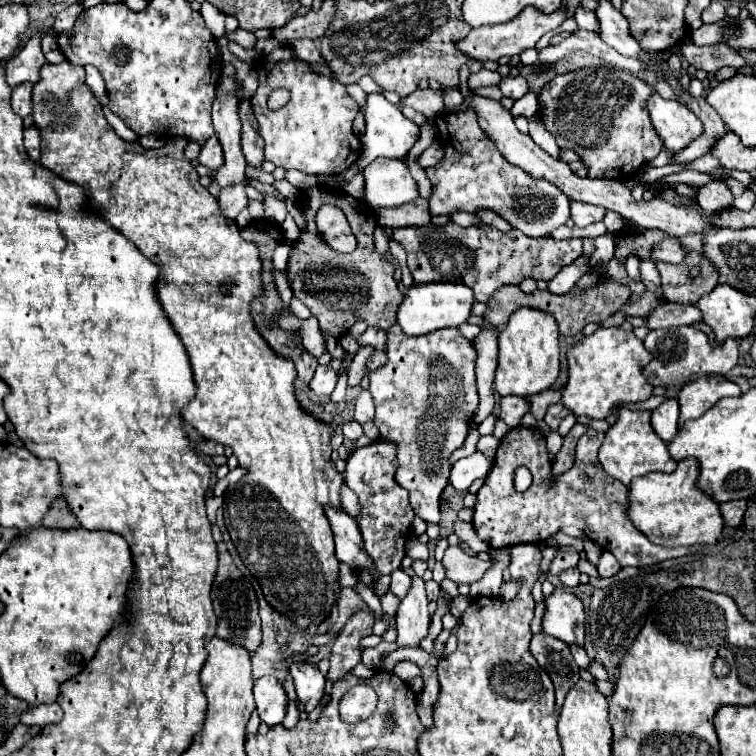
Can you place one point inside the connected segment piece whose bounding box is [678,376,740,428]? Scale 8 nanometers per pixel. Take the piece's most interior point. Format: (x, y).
(696, 397)

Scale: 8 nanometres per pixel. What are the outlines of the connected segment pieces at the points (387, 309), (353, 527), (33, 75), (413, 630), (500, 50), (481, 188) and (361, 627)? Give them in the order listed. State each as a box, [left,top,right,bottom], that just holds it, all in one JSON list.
[[286,184,402,340],[324,506,372,570],[6,30,52,88],[396,576,430,646],[456,8,564,62],[426,110,570,236],[328,610,374,680]]

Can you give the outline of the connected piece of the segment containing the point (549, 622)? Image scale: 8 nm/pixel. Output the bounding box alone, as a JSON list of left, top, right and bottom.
[542,588,584,646]

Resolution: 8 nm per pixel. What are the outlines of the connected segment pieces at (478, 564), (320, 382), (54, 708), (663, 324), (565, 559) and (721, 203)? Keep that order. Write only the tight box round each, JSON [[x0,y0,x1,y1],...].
[[442,546,492,584],[308,366,338,396],[20,704,62,726],[646,302,702,330],[550,546,580,576],[696,182,734,212]]

